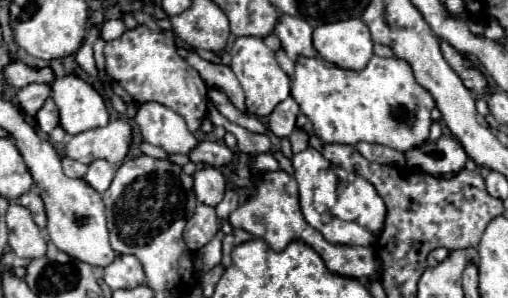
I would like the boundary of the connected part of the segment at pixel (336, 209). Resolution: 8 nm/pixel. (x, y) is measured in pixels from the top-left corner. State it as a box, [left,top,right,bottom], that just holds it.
[293,148,385,246]

